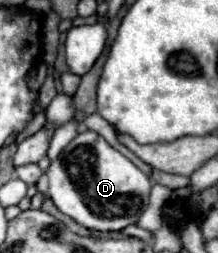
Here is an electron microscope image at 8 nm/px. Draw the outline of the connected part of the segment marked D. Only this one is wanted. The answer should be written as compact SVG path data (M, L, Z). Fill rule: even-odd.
M91 130L81 132L69 142L59 158L51 162L47 176L47 194L55 206L89 230L123 230L129 224L137 224L139 216L149 206L151 180L147 174L143 174L131 160L127 160L119 150L109 146L99 134Z

